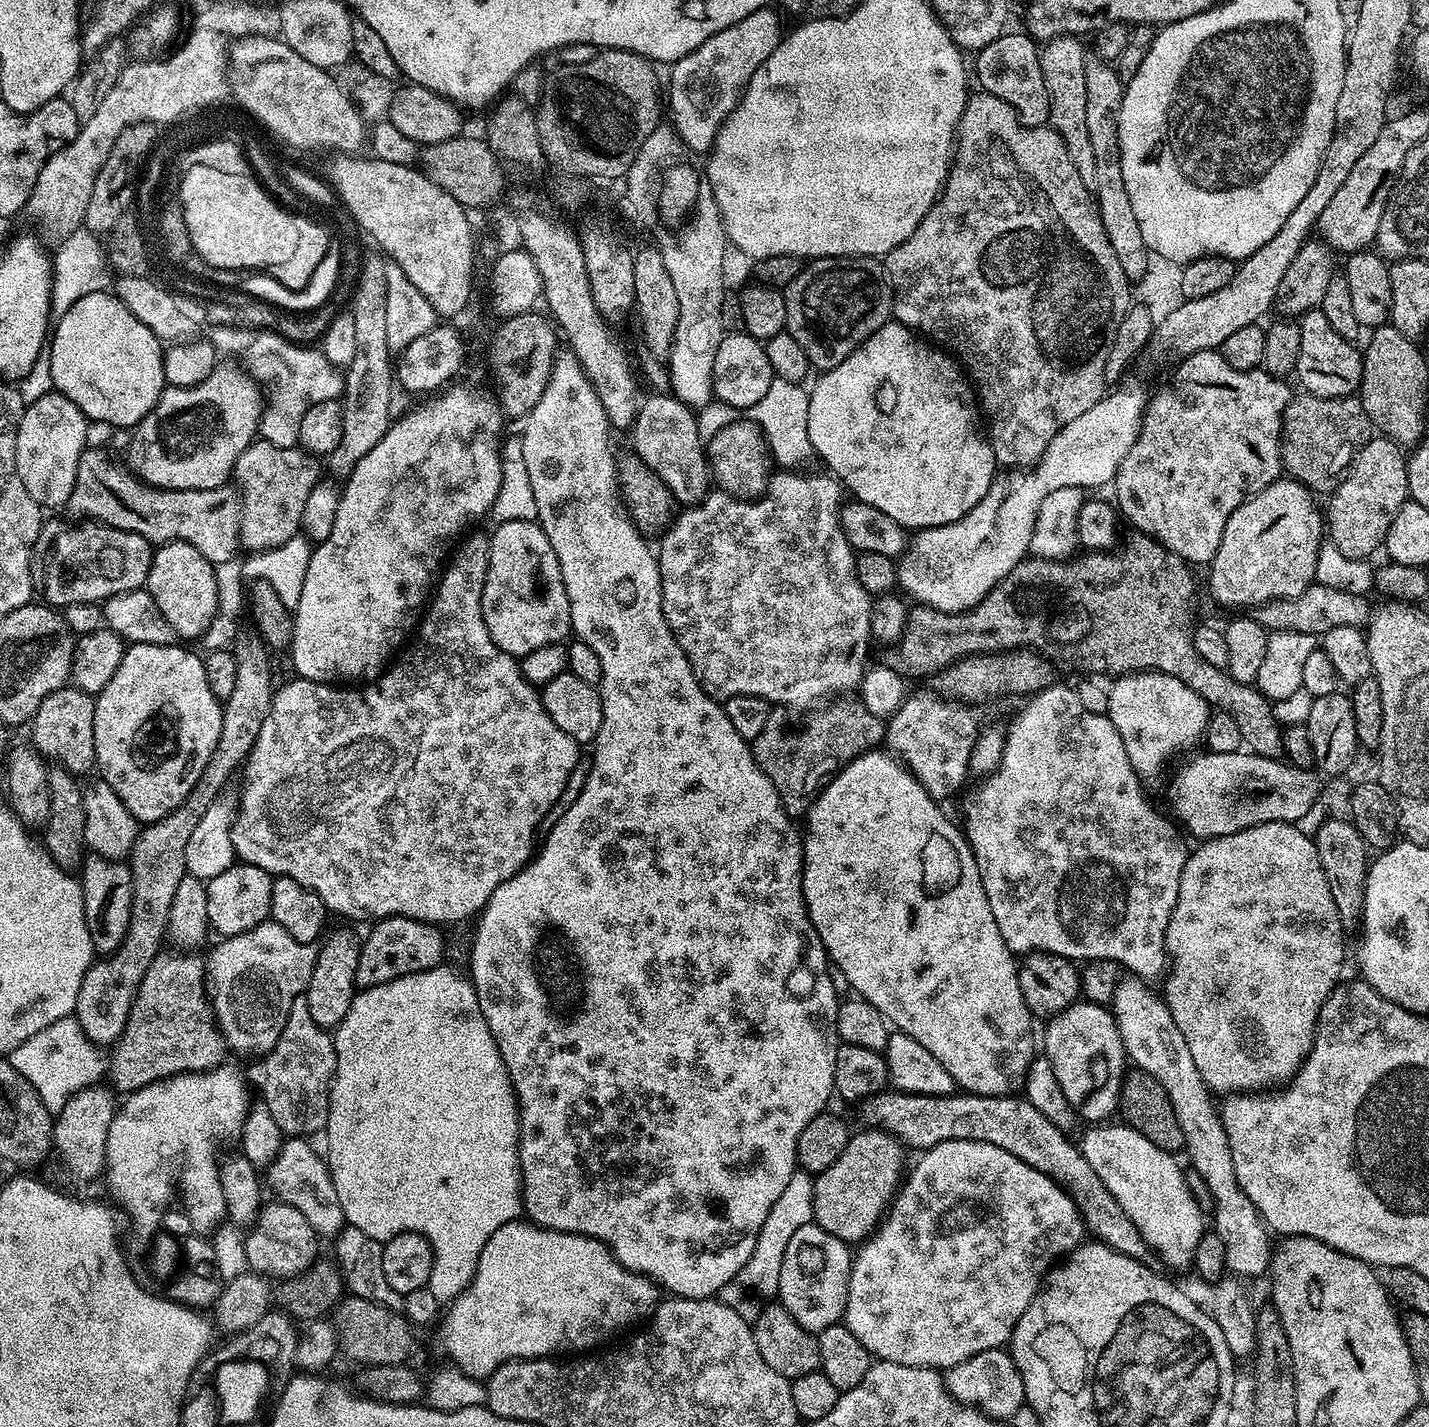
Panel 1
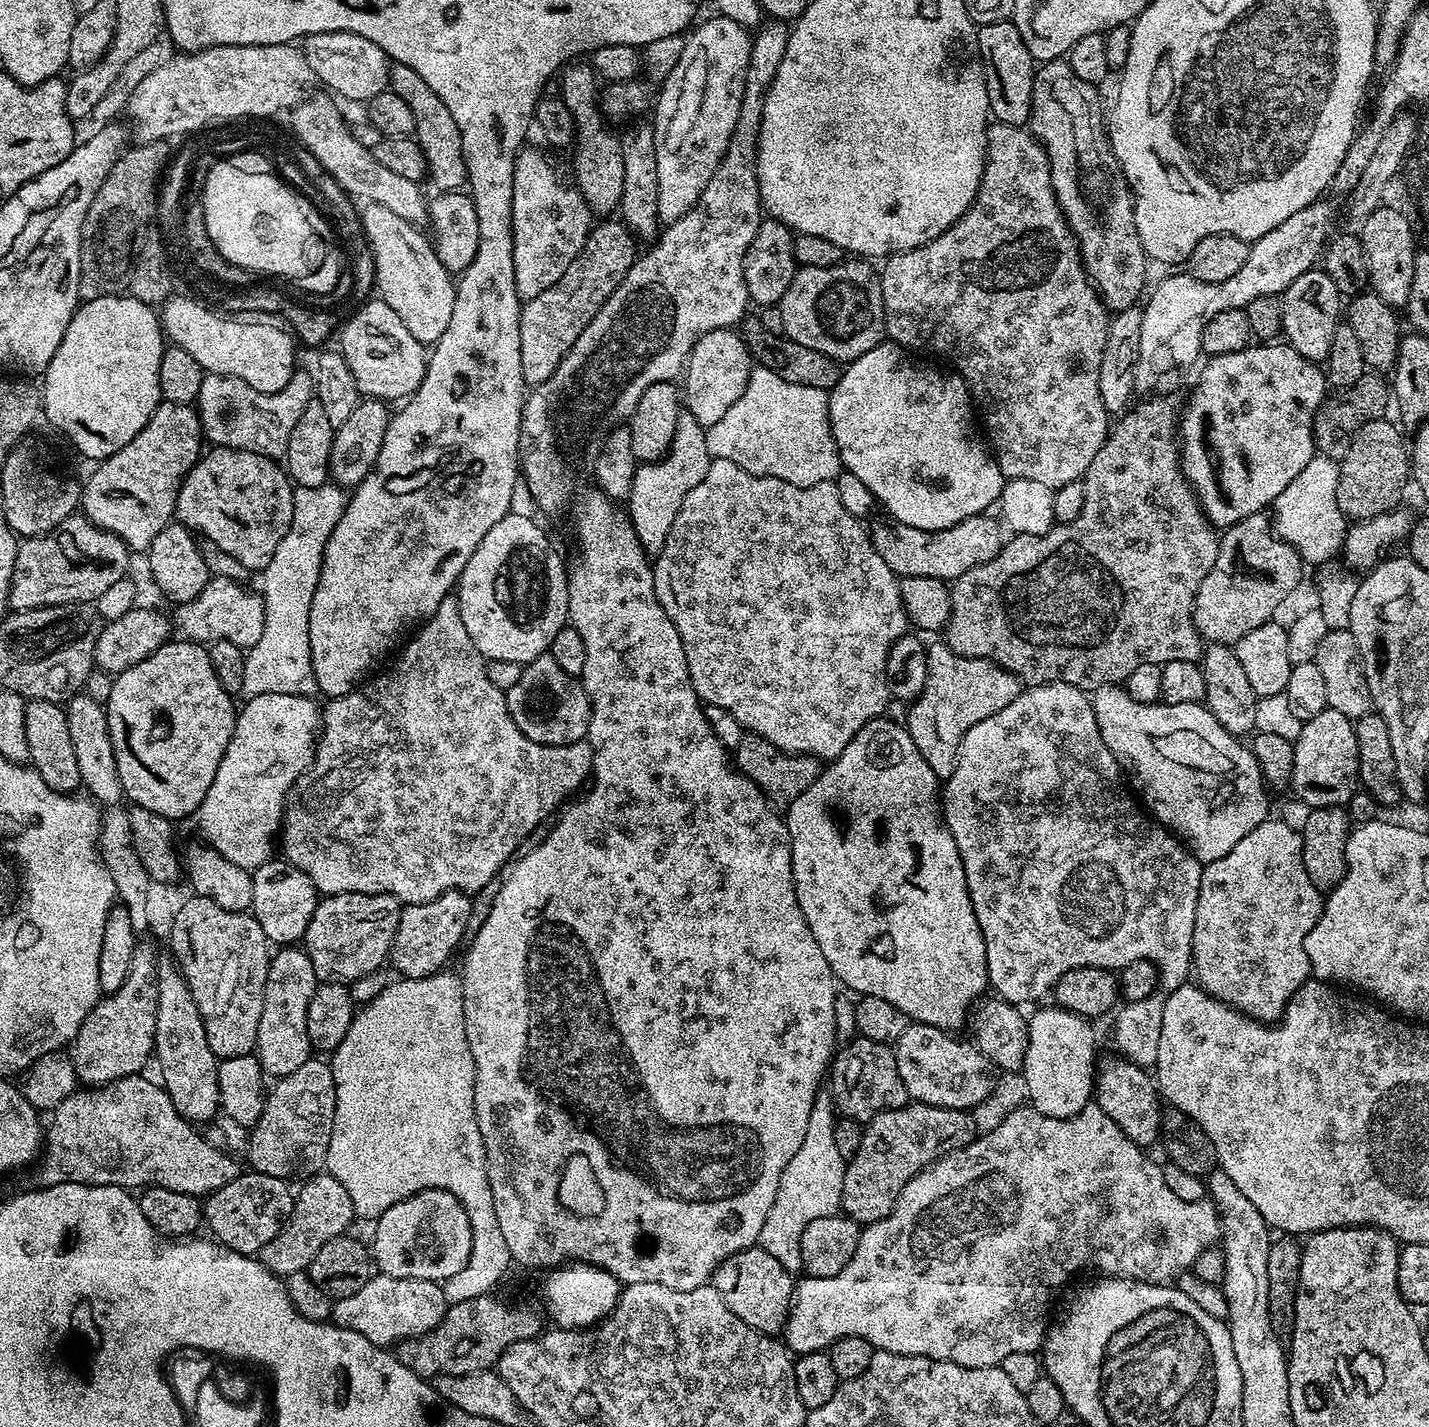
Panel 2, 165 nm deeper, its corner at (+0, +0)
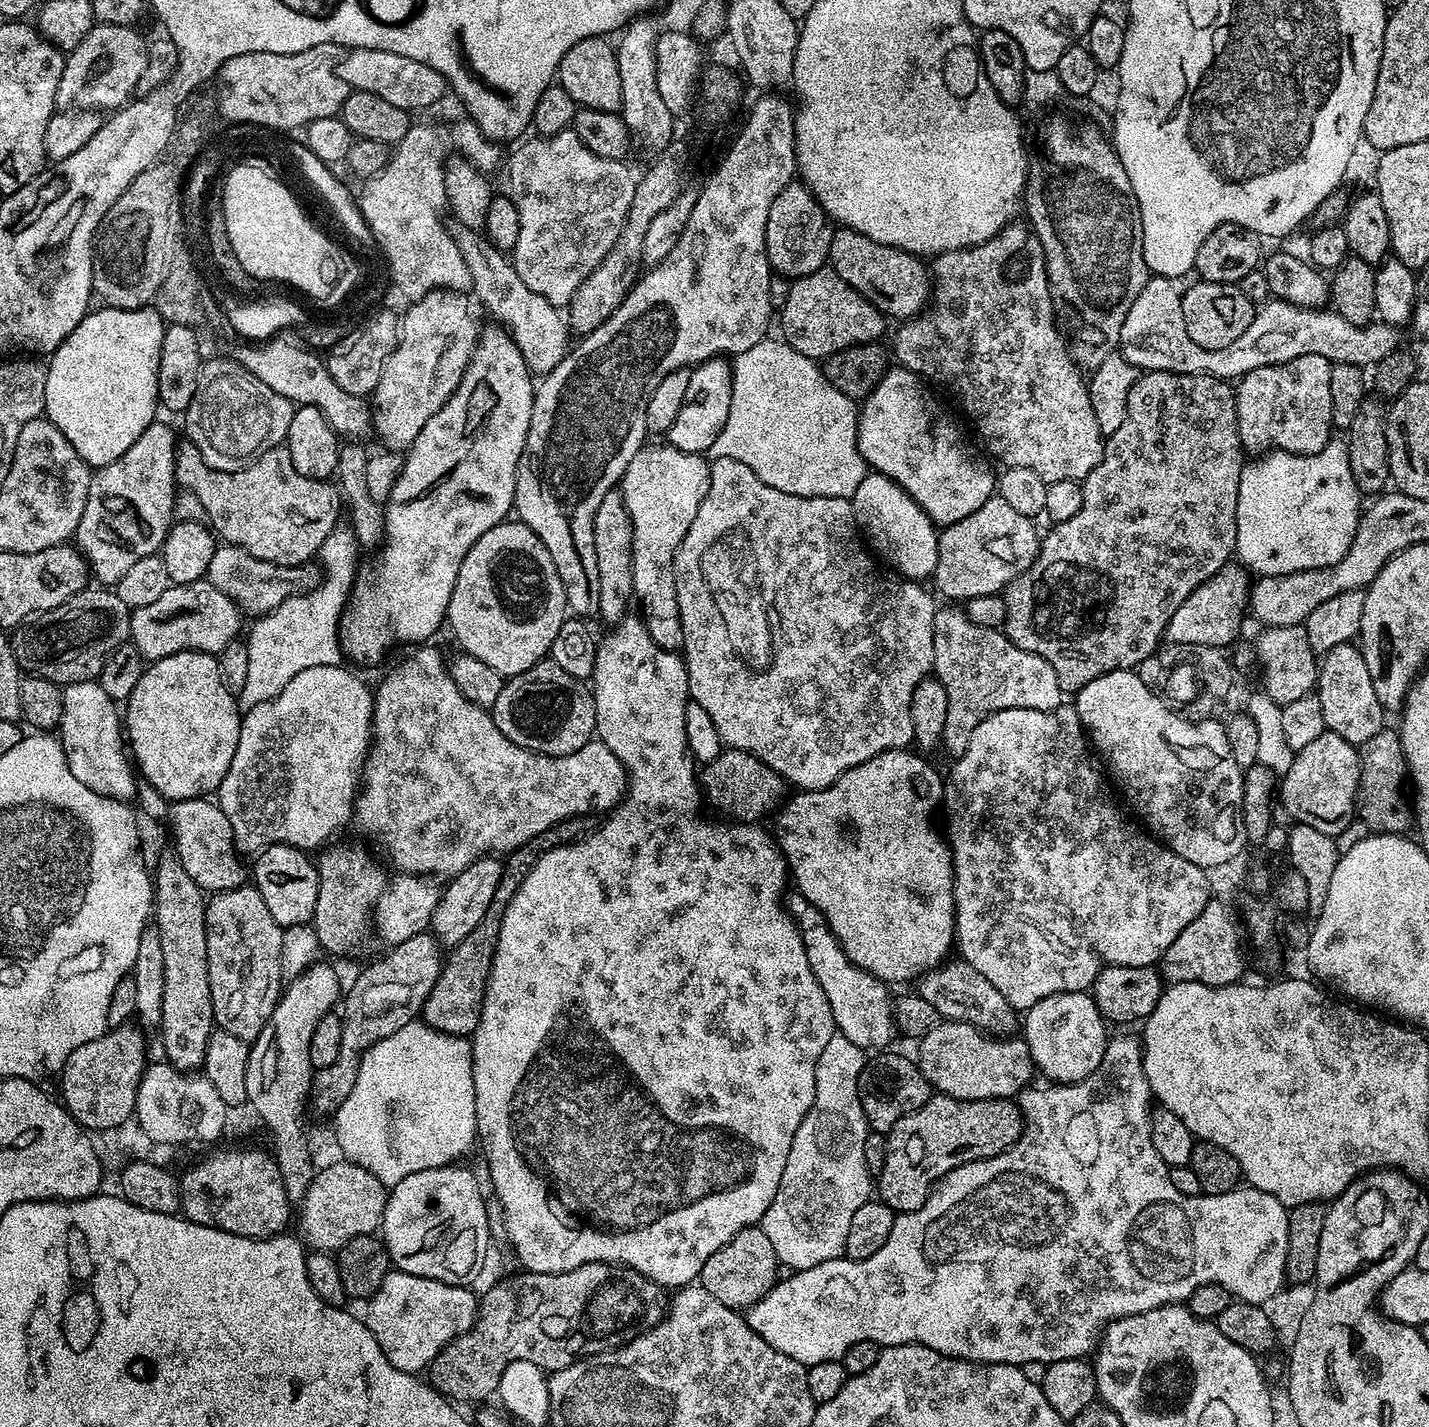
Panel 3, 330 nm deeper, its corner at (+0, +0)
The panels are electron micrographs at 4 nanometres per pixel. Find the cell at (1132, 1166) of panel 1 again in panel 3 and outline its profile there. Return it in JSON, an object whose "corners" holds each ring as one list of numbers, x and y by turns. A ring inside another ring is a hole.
{"corners":[[1087,991,1063,992,1050,994,1050,998,1042,998,1042,1002,1034,1002,1034,1006,1023,1013,1022,1039,1028,1043,1028,1052,1032,1056,1035,1071,1039,1075,1041,1072,1045,1081,1073,1084,1085,1080,1090,1073,1098,1070,1110,1039,1110,1028]]}

